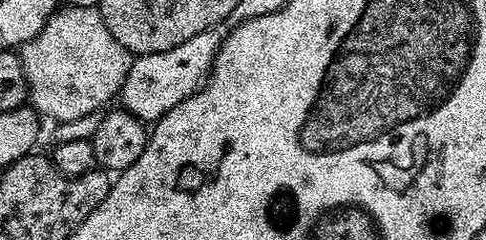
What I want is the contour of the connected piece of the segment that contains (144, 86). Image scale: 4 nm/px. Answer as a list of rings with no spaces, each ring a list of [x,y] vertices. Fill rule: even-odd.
[[[221,29],[205,30],[200,32],[200,36],[192,36],[192,40],[184,40],[184,44],[176,44],[176,48],[168,48],[168,52],[137,55],[122,85],[121,109],[147,124],[161,120],[165,114],[172,112],[172,108],[176,108],[176,104],[188,100],[206,85],[223,37]]]

